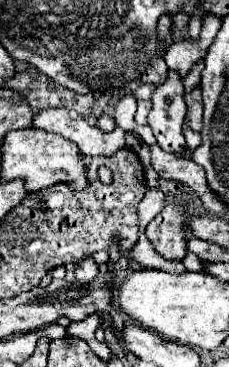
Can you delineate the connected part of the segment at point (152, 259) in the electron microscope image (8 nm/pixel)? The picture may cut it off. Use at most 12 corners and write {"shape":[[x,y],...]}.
{"shape":[[139,224],[139,242],[131,250],[131,260],[145,268],[183,274],[181,262],[161,258]]}

